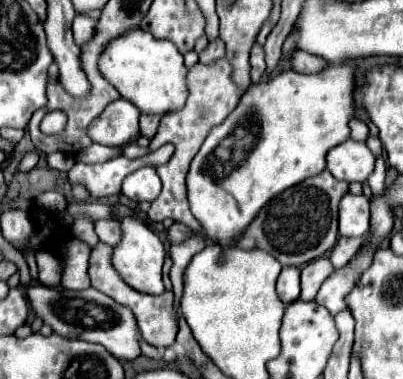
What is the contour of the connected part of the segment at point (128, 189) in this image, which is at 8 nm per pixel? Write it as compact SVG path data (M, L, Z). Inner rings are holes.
M154 167L130 173L122 183L122 193L132 201L154 201L160 195L160 179Z

